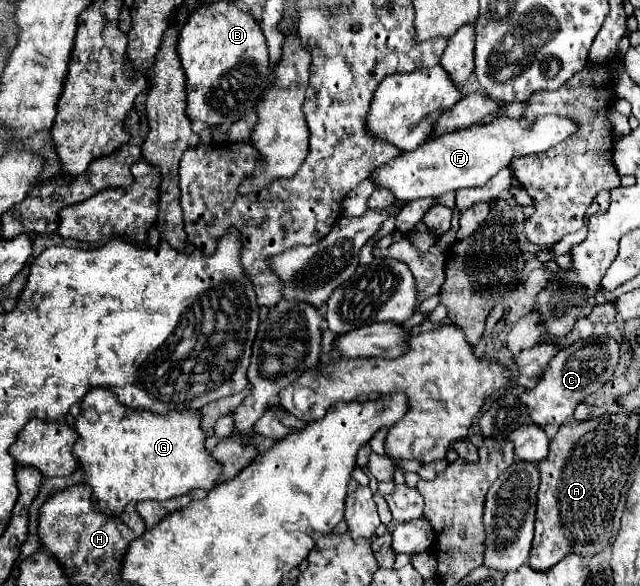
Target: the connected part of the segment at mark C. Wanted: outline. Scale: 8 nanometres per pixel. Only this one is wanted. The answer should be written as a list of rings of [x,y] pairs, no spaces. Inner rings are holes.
[[[602,334],[602,336],[590,336],[586,340],[576,340],[574,344],[562,348],[556,354],[556,358],[548,364],[548,370],[544,372],[538,386],[524,392],[520,396],[520,402],[528,406],[530,418],[538,426],[572,422],[576,406],[606,384],[608,376],[612,376],[614,368],[618,366],[620,356],[622,356],[620,346],[612,336]]]

